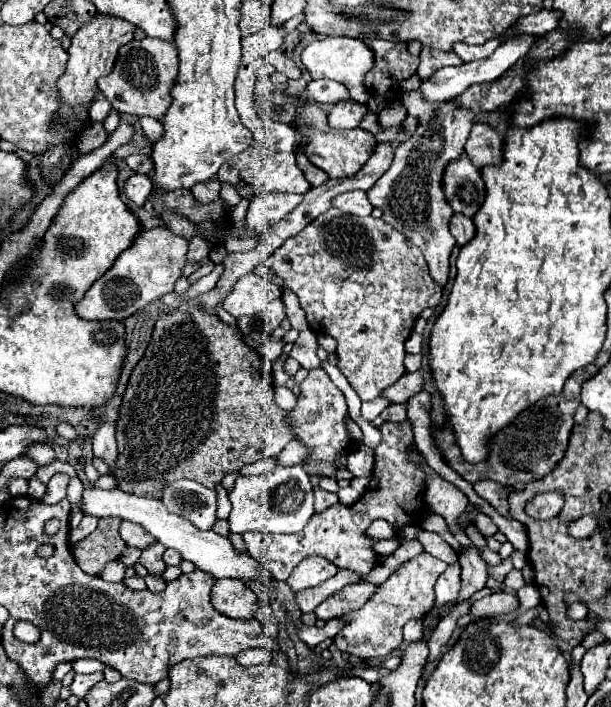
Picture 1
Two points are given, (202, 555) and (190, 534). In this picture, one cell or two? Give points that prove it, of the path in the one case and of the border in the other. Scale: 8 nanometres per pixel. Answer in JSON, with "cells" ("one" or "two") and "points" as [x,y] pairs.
{"cells":"one","points":[[196,545]]}

